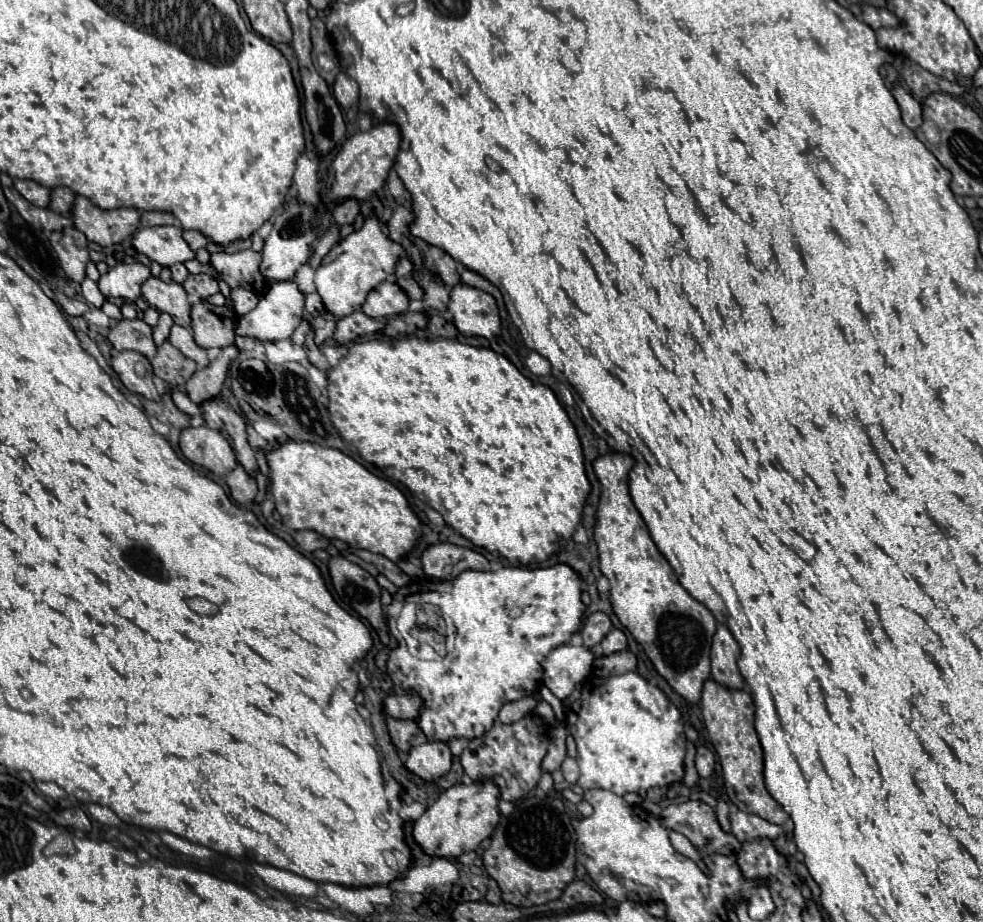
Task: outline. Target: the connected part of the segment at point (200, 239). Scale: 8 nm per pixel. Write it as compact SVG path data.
M191 229L191 231L185 231L183 233L183 237L187 239L187 243L191 245L191 249L201 249L201 247L205 247L207 243L209 243L209 239L201 233L201 231L195 231L195 229Z

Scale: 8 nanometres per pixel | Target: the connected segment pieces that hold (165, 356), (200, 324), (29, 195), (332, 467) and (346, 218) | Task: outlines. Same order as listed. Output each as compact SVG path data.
M169 341L157 347L157 355L151 359L153 373L161 377L165 383L173 387L185 387L191 375L197 369L197 363L185 357L179 349L175 349Z
M207 301L193 305L191 309L191 329L195 343L203 349L209 347L227 347L235 341L235 323L237 315L231 307L215 307Z
M15 179L15 189L33 205L37 207L47 207L49 199L51 199L51 189L35 183L35 181L27 181L27 179Z
M287 441L281 443L279 449L271 449L267 453L269 469L271 469L271 493L275 497L275 509L281 515L283 523L291 531L311 529L329 539L341 539L351 547L369 549L371 553L385 555L391 561L401 559L417 545L421 537L421 521L413 513L407 497L399 491L391 481L381 479L367 471L361 463L347 457L339 449L321 447L317 443L301 443L301 441Z
M345 199L341 201L337 207L331 209L333 213L333 219L339 223L339 225L347 225L347 223L353 223L357 213L359 213L359 203L355 199Z

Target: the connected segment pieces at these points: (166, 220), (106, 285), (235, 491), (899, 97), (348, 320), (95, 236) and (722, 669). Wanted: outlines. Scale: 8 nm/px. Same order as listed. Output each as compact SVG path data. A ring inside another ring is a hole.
M143 211L141 227L153 227L153 225L179 225L179 221L173 213L167 211Z
M119 263L99 279L99 289L105 297L123 297L135 301L141 295L141 285L151 277L151 269L143 263Z
M237 465L233 471L229 471L229 473L225 475L225 483L227 483L229 489L231 489L231 497L233 497L237 503L241 503L241 505L251 503L251 501L255 499L255 495L257 495L257 483L255 483L255 479L243 469L243 465Z
M895 87L893 89L893 97L899 103L899 109L901 109L901 115L903 115L903 123L909 129L917 129L919 123L921 123L921 103L911 93L907 93L903 87Z
M355 311L347 317L343 317L337 323L337 329L333 333L333 339L341 345L341 343L351 343L355 341L355 337L367 337L373 335L377 331L381 331L385 327L383 321L371 319L369 315L363 315L363 311Z
M77 195L73 207L75 227L85 233L89 241L95 241L103 247L129 241L139 229L139 211L133 207L119 209L99 209L87 197Z
M717 623L717 631L713 635L711 645L711 677L727 689L745 687L743 675L737 669L737 657L739 657L737 641L723 623Z

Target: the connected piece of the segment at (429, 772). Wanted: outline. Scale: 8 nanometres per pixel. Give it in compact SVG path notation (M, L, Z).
M425 741L411 747L405 761L407 769L425 781L437 781L451 769L451 751L447 741Z

